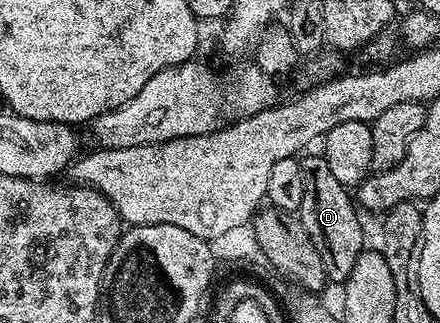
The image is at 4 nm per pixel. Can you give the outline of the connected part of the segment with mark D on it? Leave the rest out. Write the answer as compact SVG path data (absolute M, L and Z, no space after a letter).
M319 153L306 155L299 159L301 177L305 177L305 193L297 214L301 225L305 225L305 233L309 233L309 241L313 241L313 245L317 245L317 253L321 253L321 265L325 265L328 280L342 285L346 283L357 257L365 249L360 212L349 188L333 177L329 161L325 161Z

